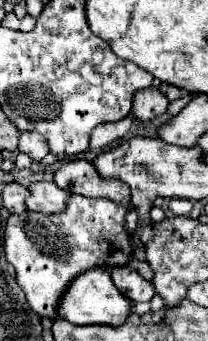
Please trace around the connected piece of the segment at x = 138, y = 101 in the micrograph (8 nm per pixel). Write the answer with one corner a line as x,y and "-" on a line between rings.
153,86
143,88
139,92
135,92
135,100
133,100
133,108
131,112
139,118
139,120
151,120
153,116
159,116
167,110
169,100

